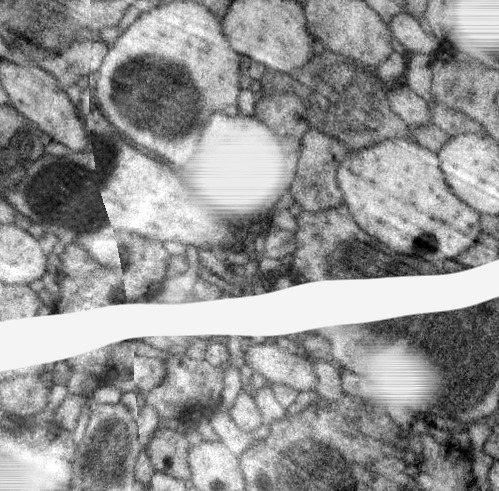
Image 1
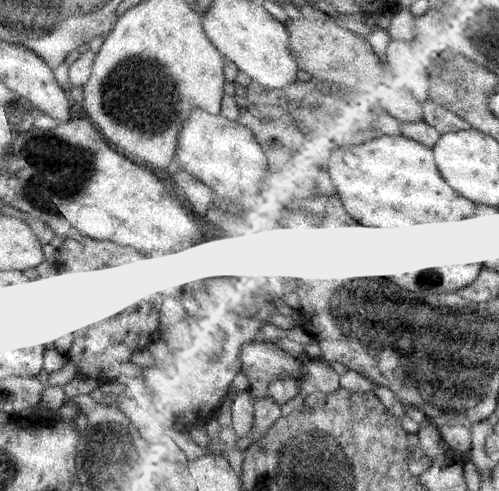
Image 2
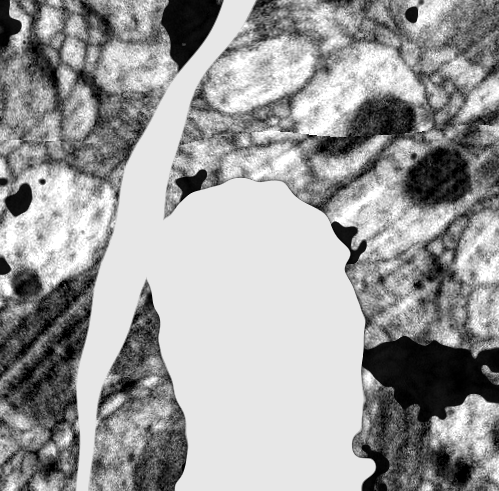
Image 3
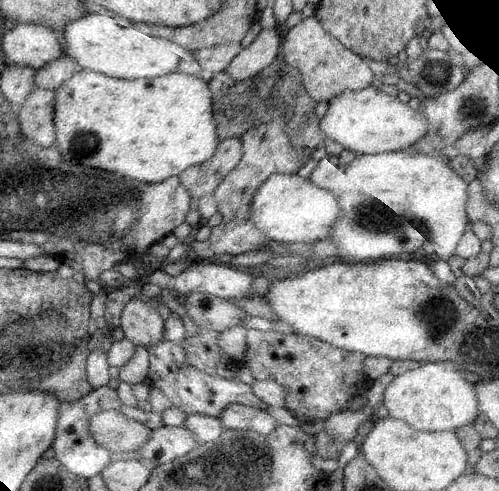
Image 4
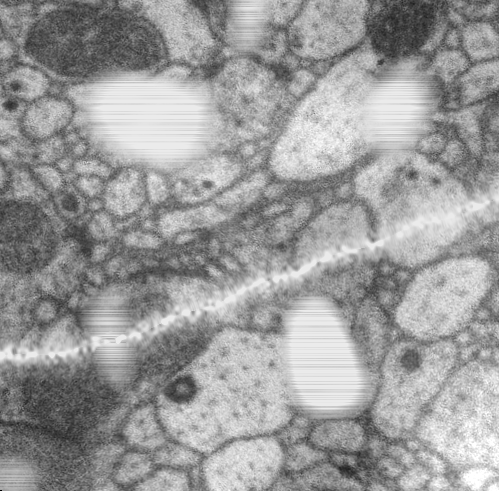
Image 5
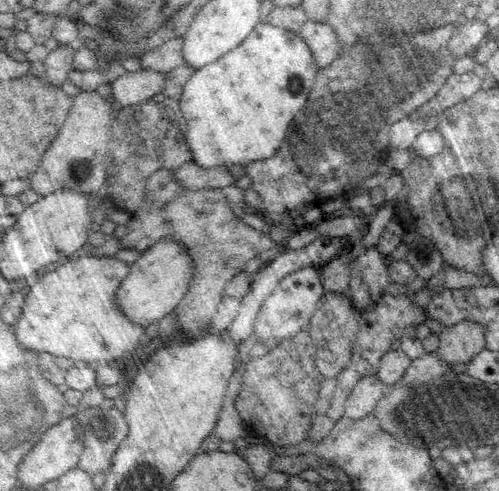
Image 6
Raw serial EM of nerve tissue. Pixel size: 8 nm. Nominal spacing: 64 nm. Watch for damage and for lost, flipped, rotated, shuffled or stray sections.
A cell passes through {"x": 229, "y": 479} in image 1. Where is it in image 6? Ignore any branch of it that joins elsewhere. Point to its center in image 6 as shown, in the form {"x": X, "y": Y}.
{"x": 461, "y": 343}

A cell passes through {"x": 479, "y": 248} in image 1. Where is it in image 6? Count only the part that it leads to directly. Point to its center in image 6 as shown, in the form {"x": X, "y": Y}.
{"x": 321, "y": 37}

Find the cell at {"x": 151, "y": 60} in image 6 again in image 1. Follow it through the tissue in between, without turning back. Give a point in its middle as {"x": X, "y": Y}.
{"x": 451, "y": 123}

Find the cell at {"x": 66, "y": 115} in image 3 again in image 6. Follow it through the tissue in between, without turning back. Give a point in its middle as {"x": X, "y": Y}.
{"x": 133, "y": 88}

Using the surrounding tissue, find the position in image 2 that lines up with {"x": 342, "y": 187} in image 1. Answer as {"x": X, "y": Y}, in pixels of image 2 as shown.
{"x": 338, "y": 180}

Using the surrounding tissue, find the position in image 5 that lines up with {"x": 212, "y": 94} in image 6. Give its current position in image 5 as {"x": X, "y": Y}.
{"x": 269, "y": 403}

